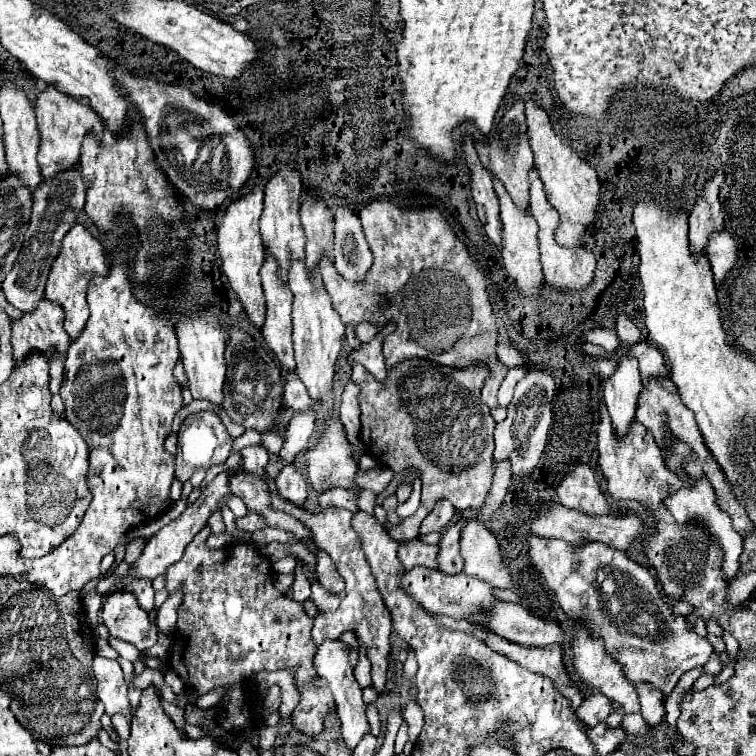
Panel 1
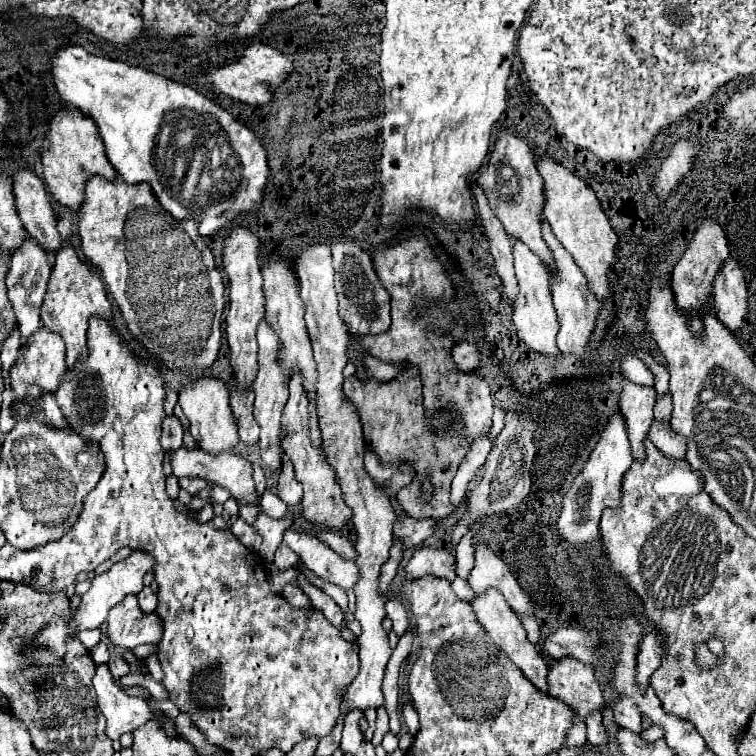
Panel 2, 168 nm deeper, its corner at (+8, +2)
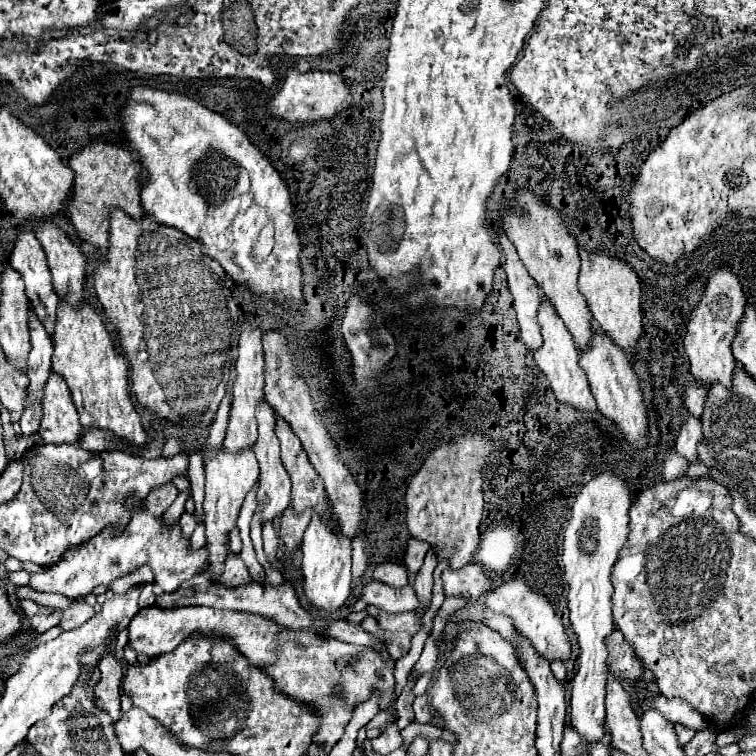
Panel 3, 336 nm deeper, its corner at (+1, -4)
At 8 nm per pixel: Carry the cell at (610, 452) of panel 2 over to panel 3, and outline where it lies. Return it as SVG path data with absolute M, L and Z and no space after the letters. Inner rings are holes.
M605 471L593 477L577 495L573 505L573 517L565 529L565 581L569 585L567 607L571 627L577 635L581 655L579 671L573 679L571 695L571 727L579 731L587 743L595 743L603 735L605 723L605 687L609 679L607 647L605 637L613 633L615 623L611 615L611 569L617 561L617 553L623 549L629 533L629 507L631 491L621 477L615 477L611 471Z

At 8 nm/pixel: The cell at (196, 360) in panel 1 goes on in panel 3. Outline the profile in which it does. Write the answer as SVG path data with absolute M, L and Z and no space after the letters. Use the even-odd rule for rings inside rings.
M221 447L215 459L205 461L205 477L205 537L211 559L211 577L219 577L219 571L223 571L223 563L229 553L229 533L237 527L237 517L245 495L257 483L259 465L251 449L241 453L227 453Z

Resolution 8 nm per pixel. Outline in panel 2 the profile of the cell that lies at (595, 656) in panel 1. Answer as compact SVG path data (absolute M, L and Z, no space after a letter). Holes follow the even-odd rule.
M620 697L616 703L614 703L614 723L620 725L620 727L626 727L626 729L632 729L634 733L640 733L642 727L640 727L640 711L636 709L636 703L634 699L630 697Z

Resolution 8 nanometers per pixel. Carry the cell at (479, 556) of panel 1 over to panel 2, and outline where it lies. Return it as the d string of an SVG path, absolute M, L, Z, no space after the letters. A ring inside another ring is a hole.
M478 545L474 551L474 567L468 575L468 585L476 593L496 587L516 613L534 613L532 601L524 595L508 565L486 545Z

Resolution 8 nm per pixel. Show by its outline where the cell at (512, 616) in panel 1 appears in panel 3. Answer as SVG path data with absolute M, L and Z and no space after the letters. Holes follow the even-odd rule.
M615 629L607 637L607 649L609 649L609 669L613 675L619 675L621 679L639 681L645 673L645 667L641 659L635 653L635 647L625 641L623 633Z

